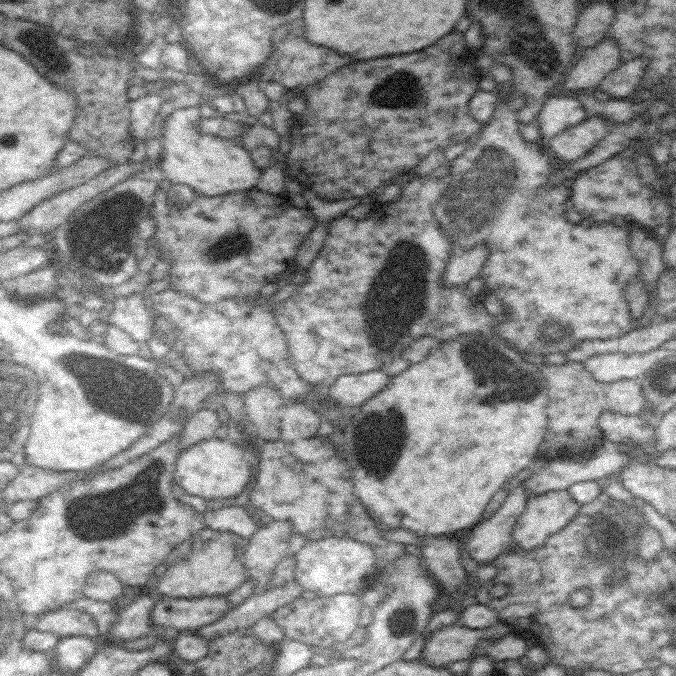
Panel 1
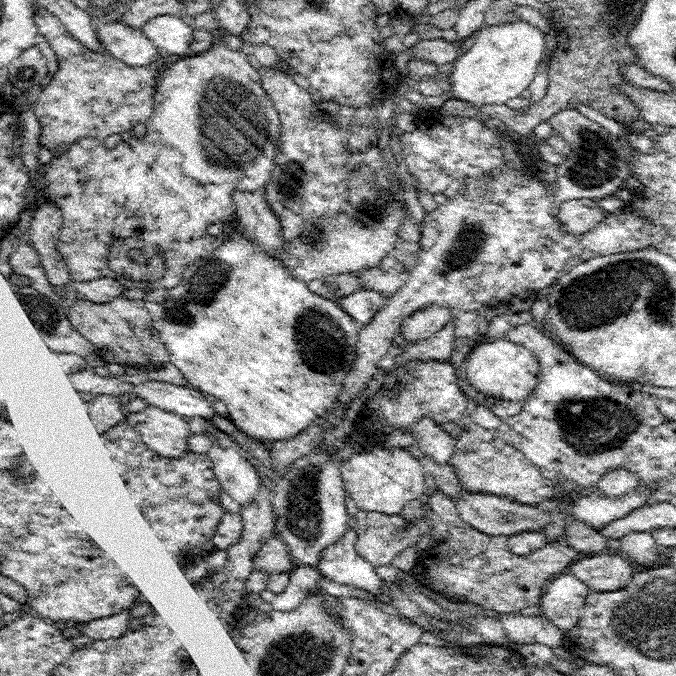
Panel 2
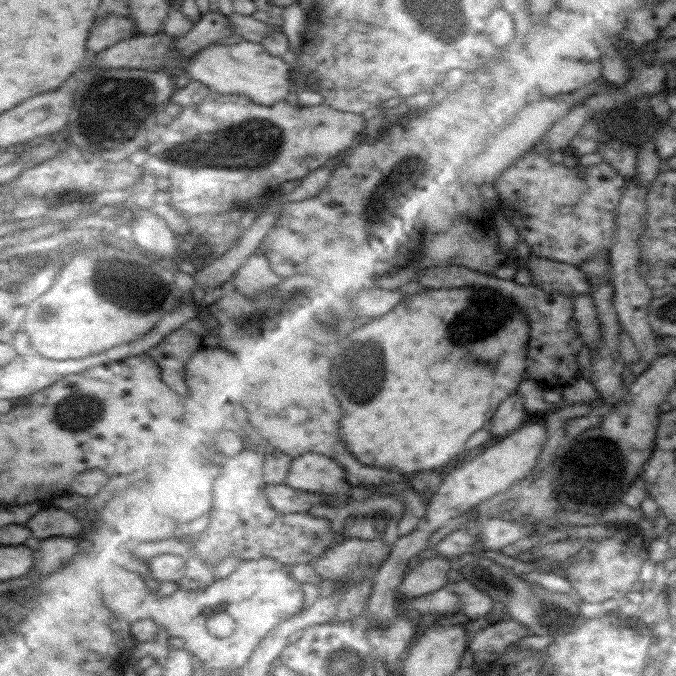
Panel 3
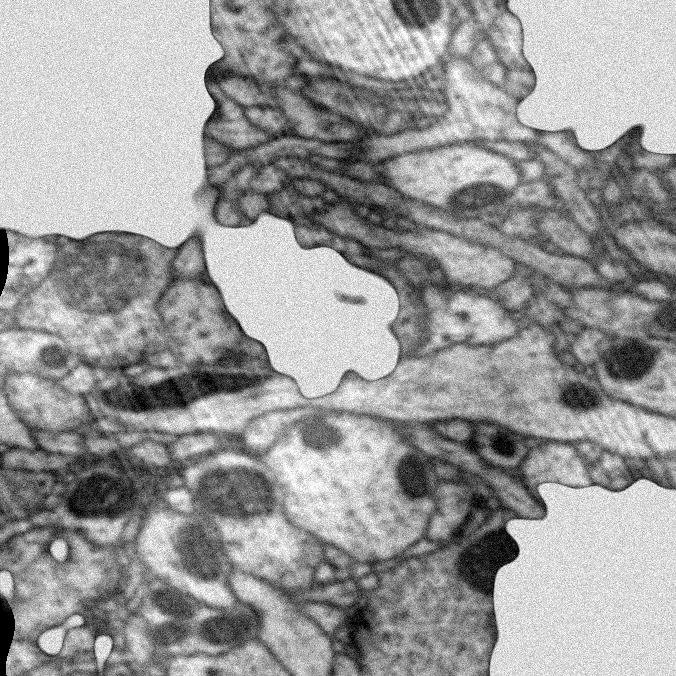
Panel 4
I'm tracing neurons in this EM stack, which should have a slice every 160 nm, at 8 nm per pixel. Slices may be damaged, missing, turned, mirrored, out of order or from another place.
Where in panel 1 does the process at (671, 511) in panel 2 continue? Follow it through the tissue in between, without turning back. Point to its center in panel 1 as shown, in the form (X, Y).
(63, 623)

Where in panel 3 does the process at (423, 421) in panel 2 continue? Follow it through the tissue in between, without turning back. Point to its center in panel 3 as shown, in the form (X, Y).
(241, 525)

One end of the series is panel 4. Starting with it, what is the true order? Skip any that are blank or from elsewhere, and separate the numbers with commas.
4, 3, 1, 2

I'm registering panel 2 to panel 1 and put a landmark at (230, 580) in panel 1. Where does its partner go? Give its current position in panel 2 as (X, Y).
(480, 491)

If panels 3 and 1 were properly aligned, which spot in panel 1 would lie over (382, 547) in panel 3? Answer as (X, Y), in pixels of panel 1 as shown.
(407, 624)

